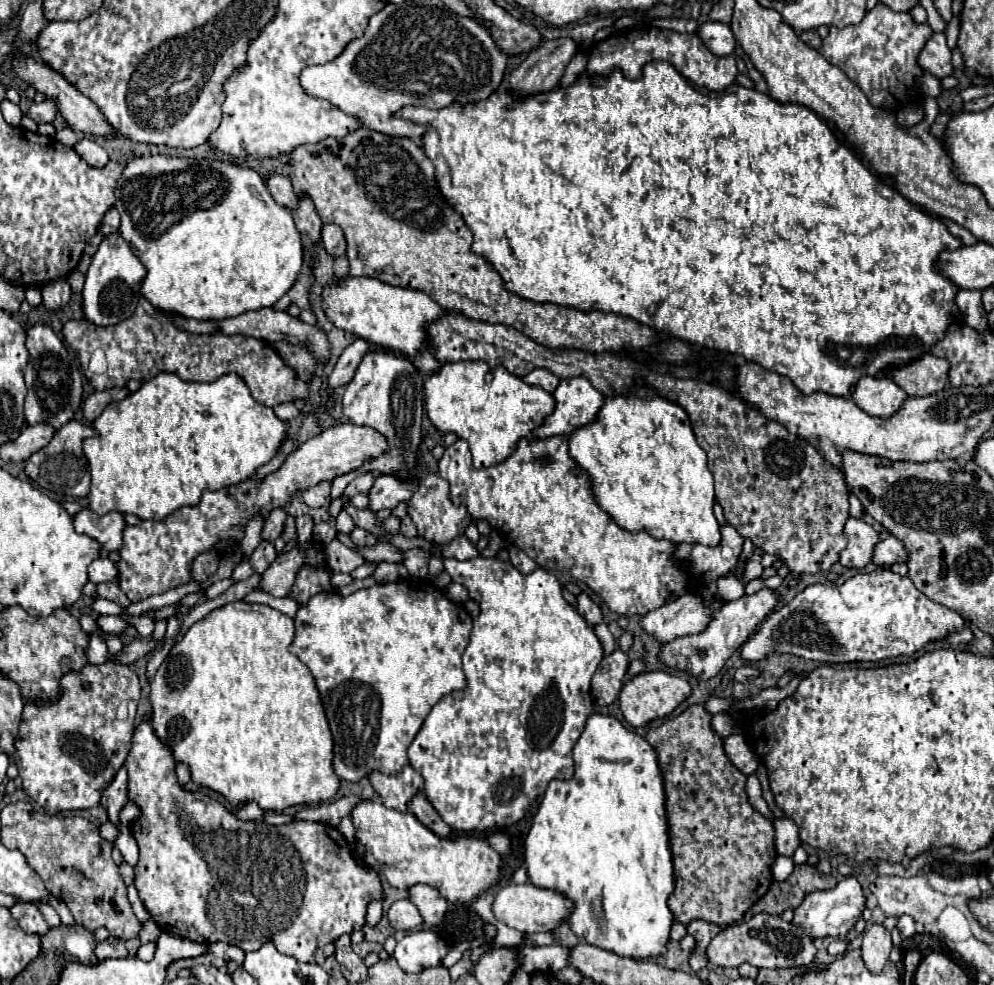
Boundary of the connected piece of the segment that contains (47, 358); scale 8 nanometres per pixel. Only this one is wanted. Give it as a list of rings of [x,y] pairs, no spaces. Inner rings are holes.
[[[35,324],[29,328],[25,346],[29,350],[29,362],[25,368],[25,382],[29,388],[25,398],[25,420],[29,426],[47,422],[55,428],[61,428],[73,418],[81,404],[83,388],[77,362],[71,360],[63,340],[53,332],[53,328],[45,324]]]

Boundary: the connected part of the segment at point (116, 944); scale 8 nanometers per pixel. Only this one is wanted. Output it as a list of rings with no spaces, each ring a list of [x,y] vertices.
[[[109,936],[107,940],[97,944],[95,954],[97,954],[99,960],[105,960],[105,958],[125,958],[129,952],[127,952],[123,940],[117,940],[117,938]]]

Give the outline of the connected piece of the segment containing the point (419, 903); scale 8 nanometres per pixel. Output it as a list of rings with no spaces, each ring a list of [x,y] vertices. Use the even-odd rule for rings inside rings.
[[[415,884],[409,888],[409,900],[419,908],[425,924],[435,926],[443,920],[447,902],[445,898],[441,898],[441,894],[435,888],[427,884]]]

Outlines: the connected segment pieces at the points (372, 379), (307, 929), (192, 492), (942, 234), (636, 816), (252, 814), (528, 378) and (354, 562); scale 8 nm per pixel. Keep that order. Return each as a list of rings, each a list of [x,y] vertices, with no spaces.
[[[371,350],[371,354],[363,358],[353,380],[345,388],[343,414],[355,424],[371,426],[381,432],[389,440],[391,452],[367,462],[359,472],[395,474],[399,478],[411,476],[417,466],[417,450],[423,438],[423,382],[423,374],[407,358],[399,358],[387,350]]]
[[[145,716],[141,720],[141,724],[135,726],[135,730],[133,730],[131,752],[125,760],[125,768],[129,770],[127,796],[129,796],[129,802],[137,804],[141,810],[141,816],[131,824],[131,834],[139,844],[139,862],[135,866],[135,886],[139,890],[139,896],[141,896],[145,908],[149,910],[153,922],[157,922],[157,926],[163,932],[177,934],[177,936],[183,936],[183,938],[189,938],[195,942],[203,942],[203,944],[225,942],[225,944],[239,946],[245,952],[259,950],[259,946],[273,942],[279,952],[291,954],[293,958],[299,958],[299,962],[323,964],[325,944],[335,942],[339,936],[351,934],[353,930],[361,930],[365,926],[367,906],[373,900],[383,900],[383,886],[381,886],[379,874],[375,870],[371,870],[371,866],[357,860],[353,848],[349,846],[349,842],[343,838],[343,834],[337,828],[333,830],[333,826],[319,824],[319,822],[291,822],[285,826],[271,826],[265,822],[243,822],[235,814],[227,812],[225,806],[219,804],[215,798],[209,798],[201,792],[185,792],[185,788],[177,780],[175,766],[177,766],[177,762],[171,754],[171,748],[165,742],[159,742],[159,736],[155,734],[155,728],[151,726],[151,716]]]
[[[161,372],[143,382],[137,392],[119,402],[111,402],[93,422],[93,428],[97,436],[83,442],[91,470],[89,510],[97,514],[119,510],[135,514],[141,520],[163,520],[181,506],[199,504],[203,490],[221,490],[251,478],[259,466],[275,456],[285,438],[285,424],[271,408],[253,400],[243,378],[237,374],[225,374],[215,382],[203,384]]]
[[[649,62],[643,68],[641,80],[629,80],[619,70],[613,70],[609,78],[581,74],[573,84],[573,94],[553,90],[515,100],[503,92],[465,108],[459,104],[441,110],[403,108],[397,116],[429,128],[423,136],[423,150],[435,164],[441,194],[461,212],[473,232],[473,252],[493,264],[505,280],[507,290],[531,302],[575,306],[575,310],[603,310],[635,318],[647,326],[653,324],[663,334],[667,332],[701,348],[743,356],[747,362],[791,378],[803,394],[825,392],[831,396],[851,396],[859,378],[883,378],[891,366],[903,366],[903,362],[915,362],[915,358],[929,354],[931,346],[943,338],[947,326],[959,316],[955,294],[961,288],[939,272],[937,262],[943,250],[961,248],[961,238],[953,236],[943,220],[919,210],[919,206],[863,166],[861,158],[835,136],[825,120],[805,106],[781,106],[769,94],[739,84],[723,92],[711,92],[683,78],[669,62]]]
[[[593,712],[573,746],[573,760],[573,780],[553,780],[547,786],[525,838],[529,880],[539,888],[565,892],[577,904],[569,916],[569,926],[587,944],[637,960],[659,956],[665,950],[673,924],[667,896],[675,888],[675,876],[657,754],[645,738],[627,730],[615,716]]]
[[[247,802],[237,810],[237,816],[243,818],[243,820],[261,820],[263,818],[263,810],[255,802]]]
[[[537,368],[537,370],[529,372],[529,374],[525,374],[523,380],[525,380],[527,384],[541,386],[541,388],[547,390],[547,392],[555,392],[557,386],[559,386],[559,382],[561,382],[561,378],[555,376],[555,374],[553,374],[551,370],[547,370],[547,368]]]
[[[337,538],[327,544],[327,564],[333,572],[353,572],[357,566],[363,564],[363,556],[341,544]]]

